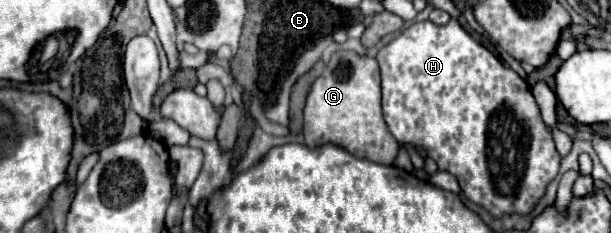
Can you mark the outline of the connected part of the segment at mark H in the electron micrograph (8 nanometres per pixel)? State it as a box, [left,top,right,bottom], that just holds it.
[376,19,560,217]

